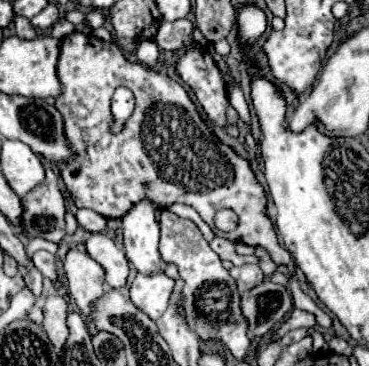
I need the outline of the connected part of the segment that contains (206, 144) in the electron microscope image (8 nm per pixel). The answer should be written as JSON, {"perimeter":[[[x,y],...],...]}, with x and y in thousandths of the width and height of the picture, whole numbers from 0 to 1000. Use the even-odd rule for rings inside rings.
{"perimeter":[[[195,87],[168,104],[152,191],[168,224],[168,251],[152,268],[152,295],[173,317],[179,377],[211,421],[206,437],[163,443],[157,454],[173,503],[211,568],[244,568],[282,596],[331,596],[358,568],[358,557],[390,541],[407,541],[439,568],[466,552],[493,552],[504,563],[520,563],[585,645],[607,645],[629,661],[661,661],[672,672],[715,672],[748,721],[786,716],[786,689],[753,667],[743,617],[721,590],[715,514],[699,503],[672,437],[650,432],[623,399],[602,393],[575,355],[564,355],[515,262],[477,219],[466,219],[444,197],[412,197],[401,191],[401,180],[347,169],[309,115],[282,115],[228,87]],[[320,235],[341,235],[347,246],[358,246],[358,257],[369,262],[369,290],[352,328],[341,328],[331,361],[304,366],[298,268]],[[596,568],[623,568],[645,585],[650,612],[634,634],[585,628],[580,585]]]}

